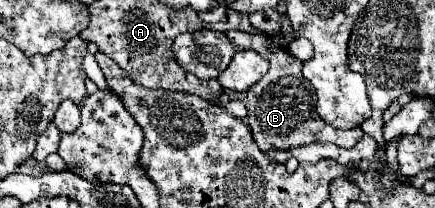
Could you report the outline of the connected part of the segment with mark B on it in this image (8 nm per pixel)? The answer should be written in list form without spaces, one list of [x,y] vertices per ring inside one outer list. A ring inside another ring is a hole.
[[[230,30],[228,40],[234,46],[246,46],[270,62],[270,70],[266,76],[256,82],[254,86],[248,88],[248,128],[254,136],[254,142],[262,152],[268,150],[288,150],[292,146],[304,146],[308,142],[332,142],[342,148],[352,148],[356,142],[364,136],[360,128],[352,130],[336,130],[334,126],[326,124],[318,112],[314,112],[314,88],[306,78],[300,74],[302,72],[302,62],[294,58],[286,48],[276,48],[270,50],[270,36],[262,36],[258,32],[242,32],[242,30]]]

